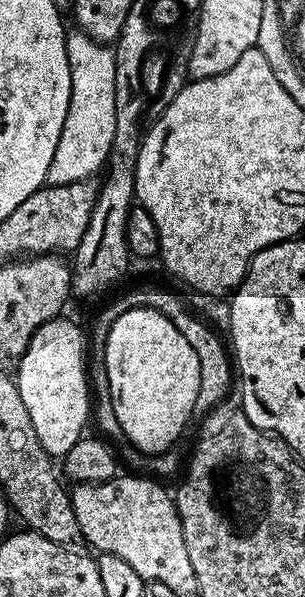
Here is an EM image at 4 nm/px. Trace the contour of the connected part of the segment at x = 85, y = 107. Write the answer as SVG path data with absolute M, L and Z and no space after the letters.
M74 30L67 35L66 49L68 50L68 66L72 74L72 94L70 95L68 118L64 118L64 130L60 130L60 142L56 142L56 154L52 154L52 166L48 166L48 174L46 175L46 184L52 186L64 186L68 182L89 180L95 175L93 172L101 173L112 146L112 134L116 134L116 58L114 57L114 48L105 44L98 44L92 37L85 36L83 32Z

